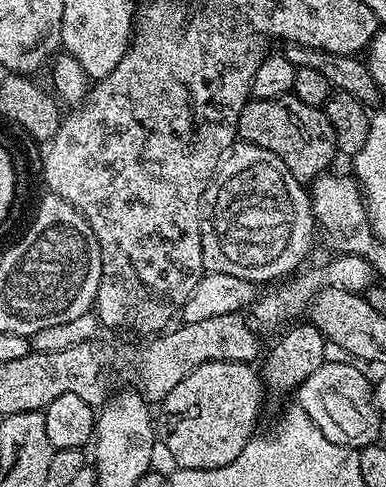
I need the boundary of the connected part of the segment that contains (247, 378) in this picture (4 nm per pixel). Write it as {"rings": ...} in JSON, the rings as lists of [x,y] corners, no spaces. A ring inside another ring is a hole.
{"rings":[[[204,362],[204,366],[196,366],[192,374],[188,374],[160,401],[156,412],[156,432],[160,444],[170,451],[174,464],[179,468],[192,470],[212,470],[216,466],[228,466],[232,458],[244,450],[250,440],[255,439],[254,427],[258,424],[258,407],[262,404],[264,381],[259,369],[253,363],[247,362]]]}

